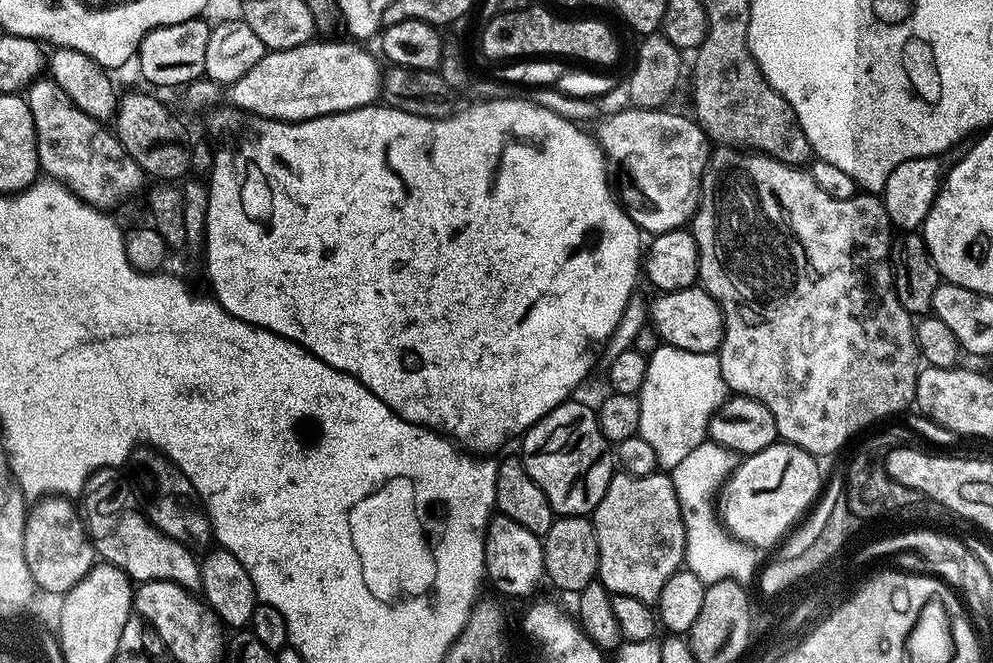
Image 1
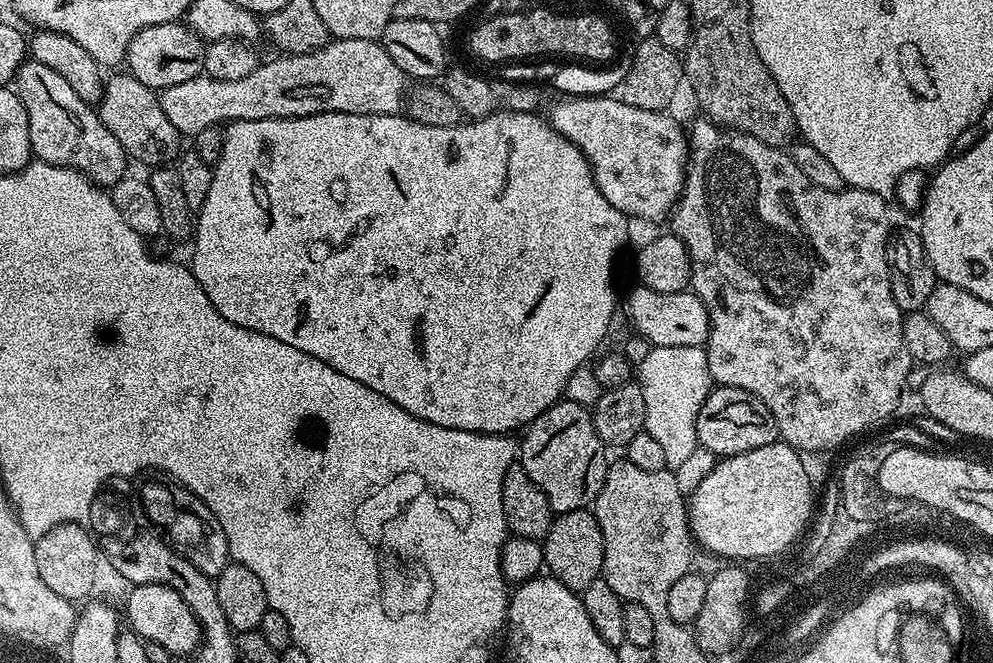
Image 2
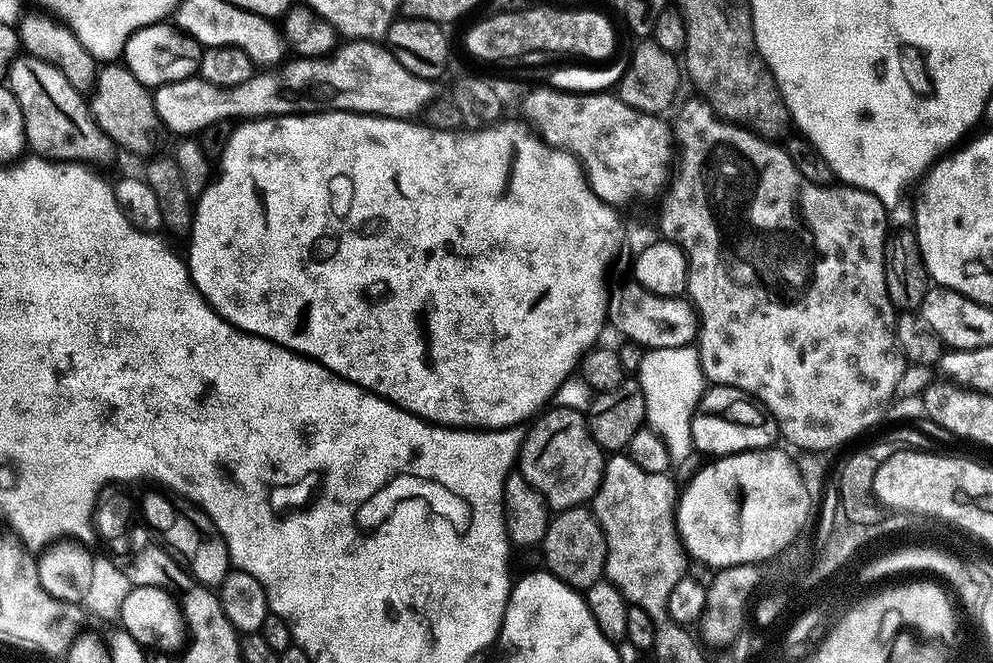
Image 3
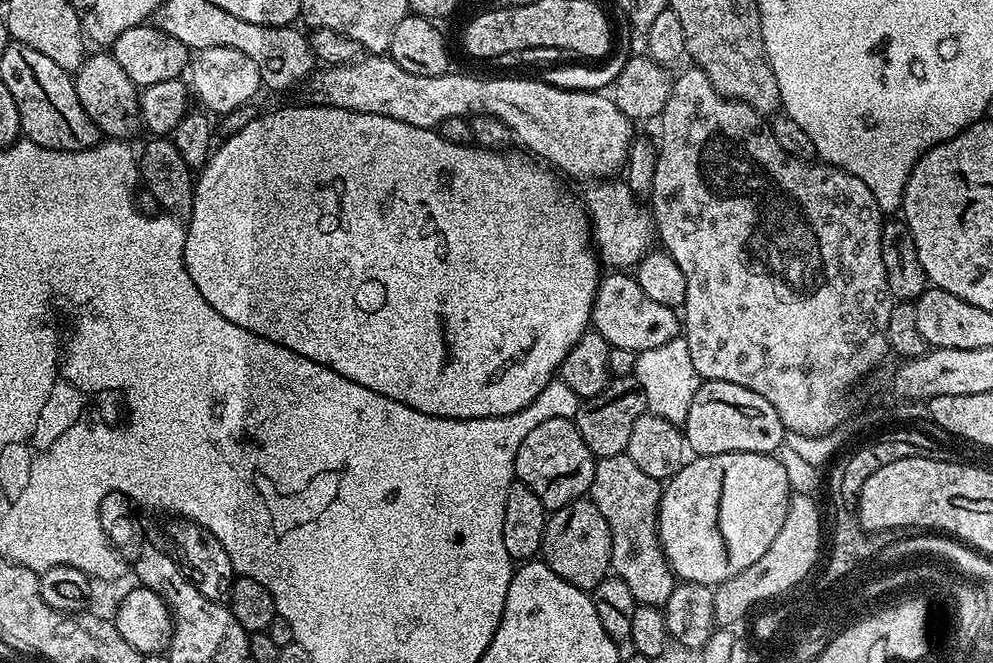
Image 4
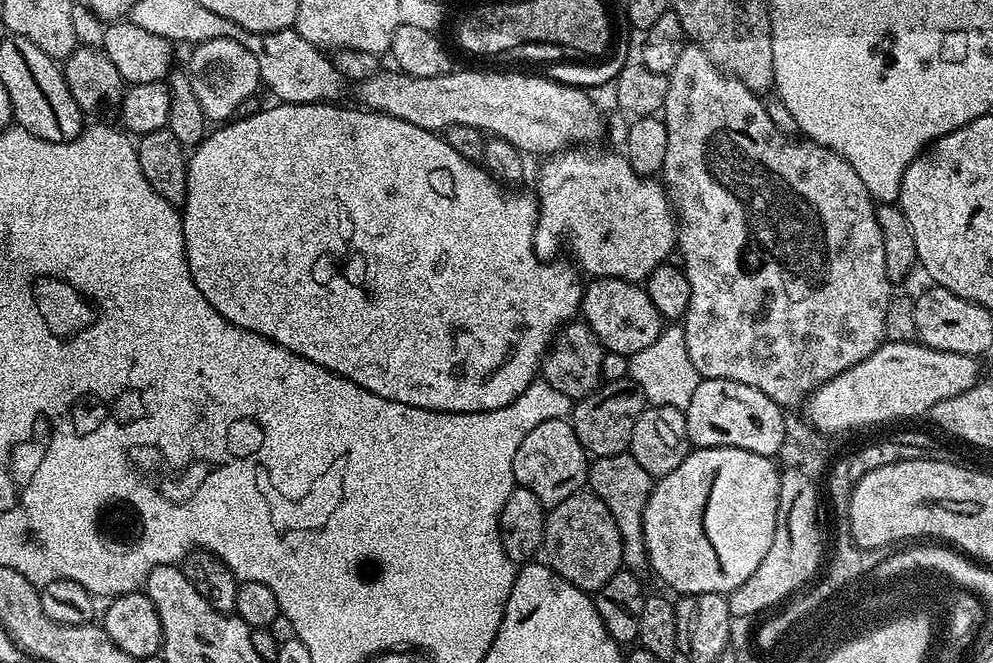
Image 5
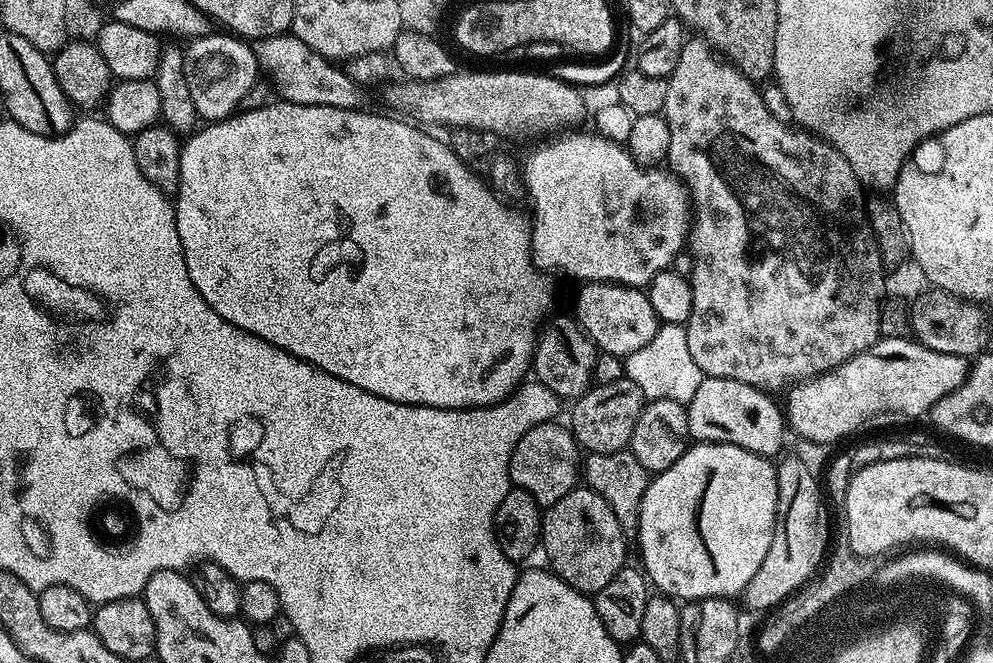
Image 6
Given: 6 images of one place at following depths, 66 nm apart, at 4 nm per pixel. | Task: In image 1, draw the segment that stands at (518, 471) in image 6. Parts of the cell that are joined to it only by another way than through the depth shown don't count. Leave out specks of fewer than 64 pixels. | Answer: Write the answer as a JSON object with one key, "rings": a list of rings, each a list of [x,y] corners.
{"rings":[[[569,398],[554,410],[550,410],[550,414],[543,416],[533,428],[523,433],[523,440],[524,445],[518,449],[519,455],[530,478],[534,478],[542,494],[546,494],[553,513],[556,516],[588,516],[592,513],[598,502],[602,502],[602,494],[606,494],[606,486],[610,486],[614,475],[614,452],[600,429],[597,409],[582,406],[582,402]]]}

